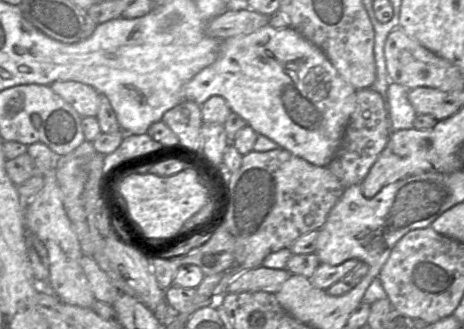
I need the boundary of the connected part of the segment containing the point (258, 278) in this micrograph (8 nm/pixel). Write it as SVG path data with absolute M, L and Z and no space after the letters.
M260 265L232 281L226 289L226 294L257 291L275 294L290 275L286 269L270 269Z

